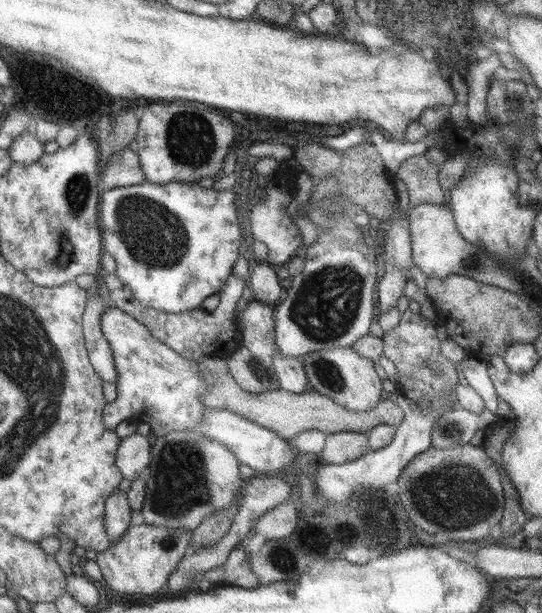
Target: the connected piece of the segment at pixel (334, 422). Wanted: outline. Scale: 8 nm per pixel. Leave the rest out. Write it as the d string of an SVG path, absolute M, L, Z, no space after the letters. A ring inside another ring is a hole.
M204 356L201 361L205 393L201 396L202 406L216 410L229 410L242 418L263 426L276 436L291 440L306 430L314 429L326 435L349 431L367 435L368 430L377 424L398 426L403 420L403 412L388 399L380 399L378 404L366 412L352 412L334 402L331 398L308 389L302 394L292 394L281 388L254 394L242 390L230 375L222 357Z

